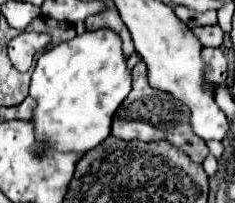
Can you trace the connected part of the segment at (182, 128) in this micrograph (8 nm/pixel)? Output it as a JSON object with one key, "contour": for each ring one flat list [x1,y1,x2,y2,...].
{"contour":[[137,63,131,71,133,77,133,91,127,95,127,99,121,103,119,111,113,117,113,127,111,127,111,135,131,141,131,139,139,139,139,141,157,141,157,139,167,139,169,143,173,143,175,147,179,147,183,153,187,153,193,161,201,163,209,149,205,145,203,139,199,139,191,127,189,127,189,109,171,99,171,95,153,89,147,83,147,67,145,63]]}

